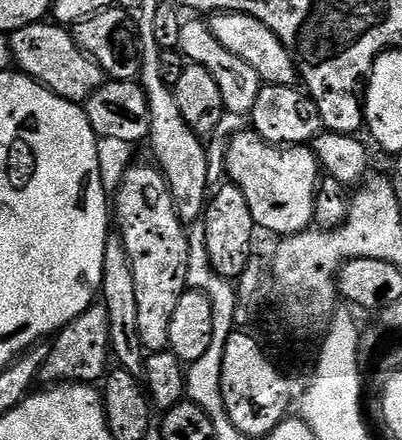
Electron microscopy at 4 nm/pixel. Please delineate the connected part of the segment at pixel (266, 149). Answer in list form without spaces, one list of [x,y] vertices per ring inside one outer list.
[[[253,129],[233,136],[228,147],[226,172],[229,182],[235,183],[252,209],[255,228],[271,231],[277,237],[295,235],[307,230],[314,222],[314,198],[320,182],[320,168],[313,150],[306,145],[275,145],[264,141]]]

